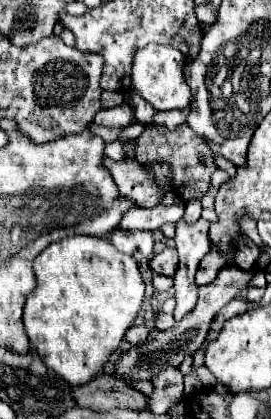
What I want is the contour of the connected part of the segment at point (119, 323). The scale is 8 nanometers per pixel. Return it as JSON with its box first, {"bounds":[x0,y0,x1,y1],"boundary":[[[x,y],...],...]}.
{"bounds":[24,235,144,385],"boundary":[[[74,235],[48,245],[34,259],[36,291],[26,297],[24,305],[24,329],[38,351],[40,359],[56,371],[70,385],[86,385],[92,381],[110,355],[118,349],[126,329],[134,325],[134,319],[144,301],[144,281],[134,257],[120,253],[108,239],[92,239],[86,235]]]}

